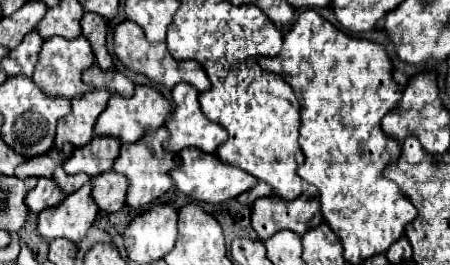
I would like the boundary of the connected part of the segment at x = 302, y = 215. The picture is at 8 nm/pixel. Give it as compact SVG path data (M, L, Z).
M309 186L293 202L281 202L277 196L263 196L255 200L251 210L251 226L263 242L279 230L291 230L303 236L307 230L319 226L321 222L323 218L315 186Z

